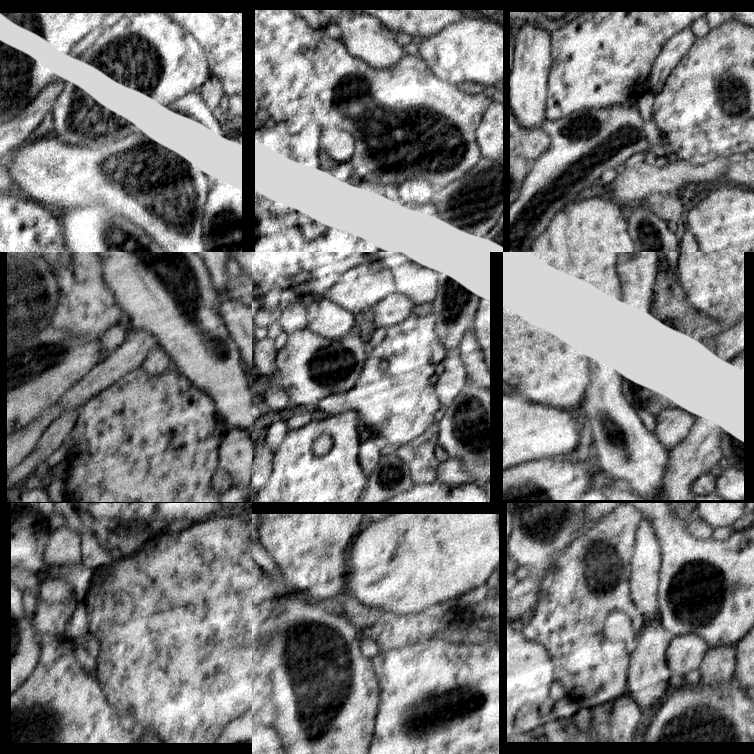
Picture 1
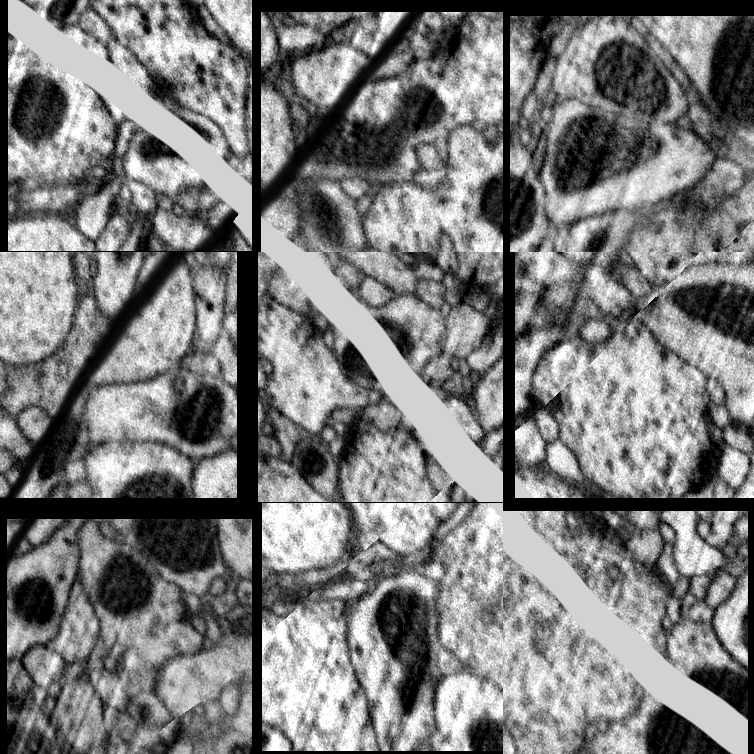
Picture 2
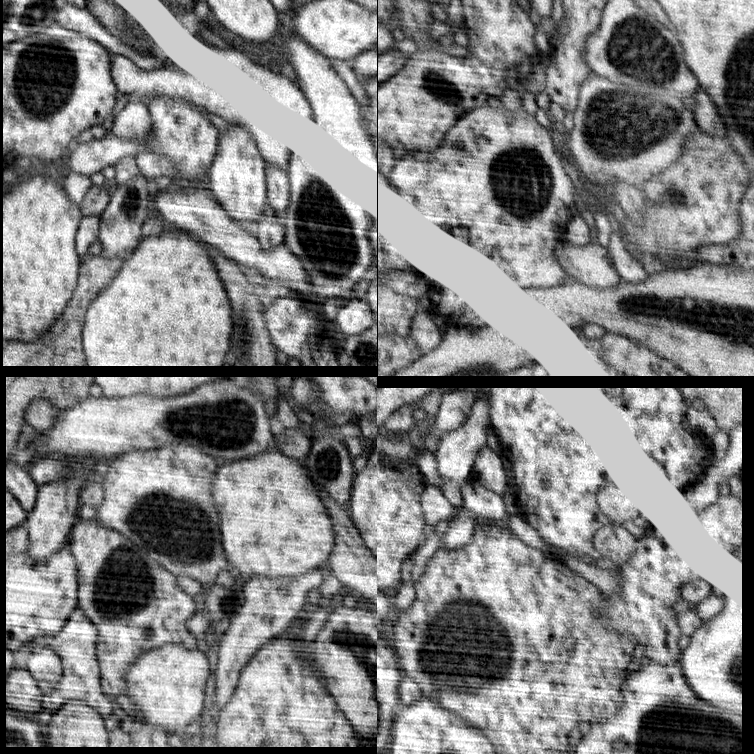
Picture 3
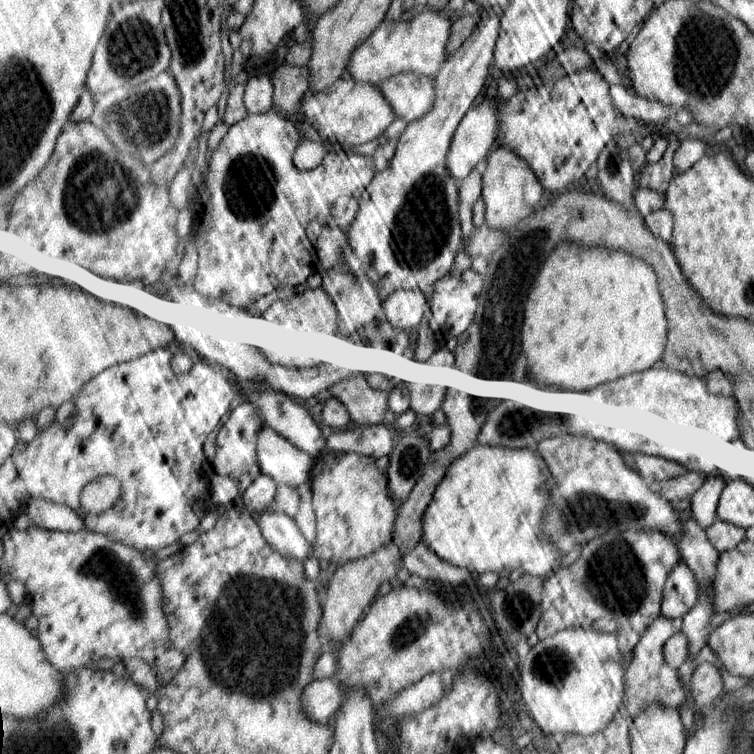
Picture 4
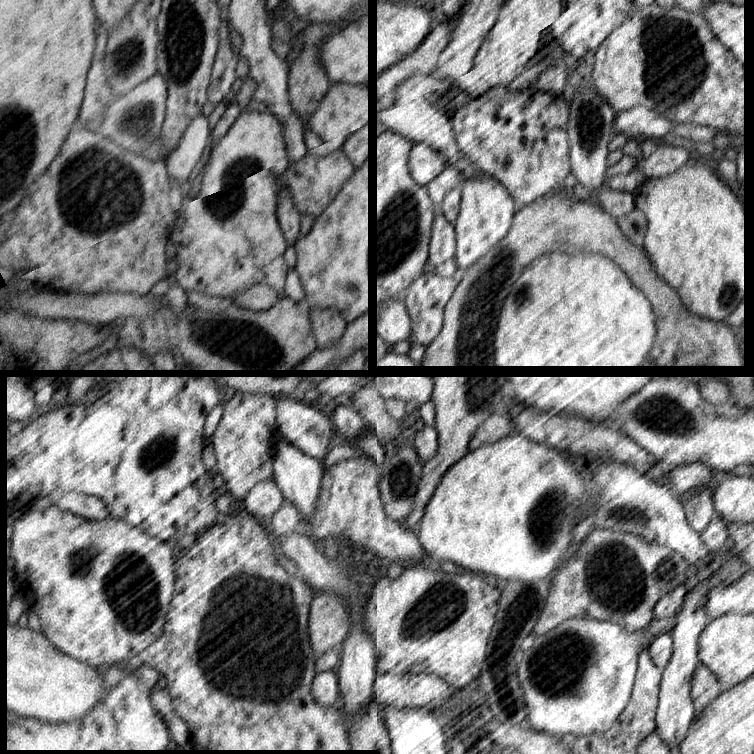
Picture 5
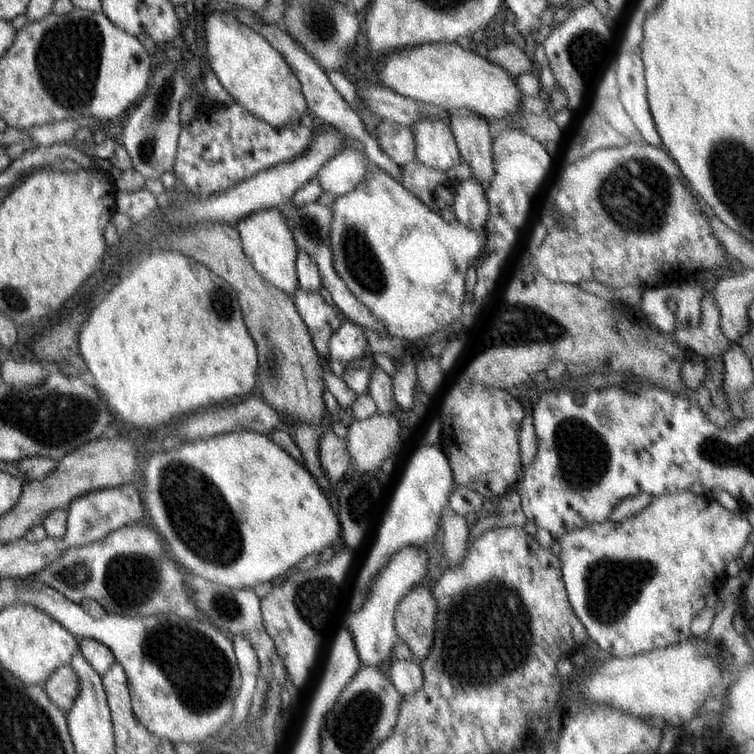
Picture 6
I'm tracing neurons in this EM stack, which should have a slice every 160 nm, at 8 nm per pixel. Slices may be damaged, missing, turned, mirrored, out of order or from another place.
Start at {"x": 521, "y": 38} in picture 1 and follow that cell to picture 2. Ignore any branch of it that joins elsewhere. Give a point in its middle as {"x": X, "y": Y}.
{"x": 274, "y": 151}

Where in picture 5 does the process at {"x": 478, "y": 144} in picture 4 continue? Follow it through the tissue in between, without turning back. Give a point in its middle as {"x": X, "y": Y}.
{"x": 424, "y": 165}

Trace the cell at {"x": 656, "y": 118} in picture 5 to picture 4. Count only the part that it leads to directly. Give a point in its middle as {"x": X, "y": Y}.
{"x": 626, "y": 103}

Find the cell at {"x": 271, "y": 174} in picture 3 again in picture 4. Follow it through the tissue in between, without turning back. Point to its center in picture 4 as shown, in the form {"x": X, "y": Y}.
{"x": 471, "y": 188}

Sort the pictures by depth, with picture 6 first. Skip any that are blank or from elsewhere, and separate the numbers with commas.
6, 5, 4, 3, 2, 1

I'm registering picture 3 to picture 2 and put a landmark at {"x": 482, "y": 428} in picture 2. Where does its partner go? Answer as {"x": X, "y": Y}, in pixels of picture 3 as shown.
{"x": 452, "y": 468}

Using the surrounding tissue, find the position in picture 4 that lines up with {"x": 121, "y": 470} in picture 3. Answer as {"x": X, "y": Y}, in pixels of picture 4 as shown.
{"x": 619, "y": 469}

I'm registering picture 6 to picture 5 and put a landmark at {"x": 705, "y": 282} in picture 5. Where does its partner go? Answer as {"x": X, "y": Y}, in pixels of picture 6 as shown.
{"x": 35, "y": 291}

